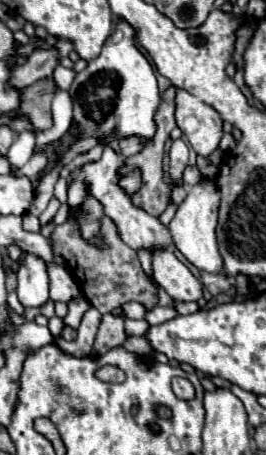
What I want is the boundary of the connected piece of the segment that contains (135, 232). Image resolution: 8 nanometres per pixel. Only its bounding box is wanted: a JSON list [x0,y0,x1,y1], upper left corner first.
[67,136,171,251]

